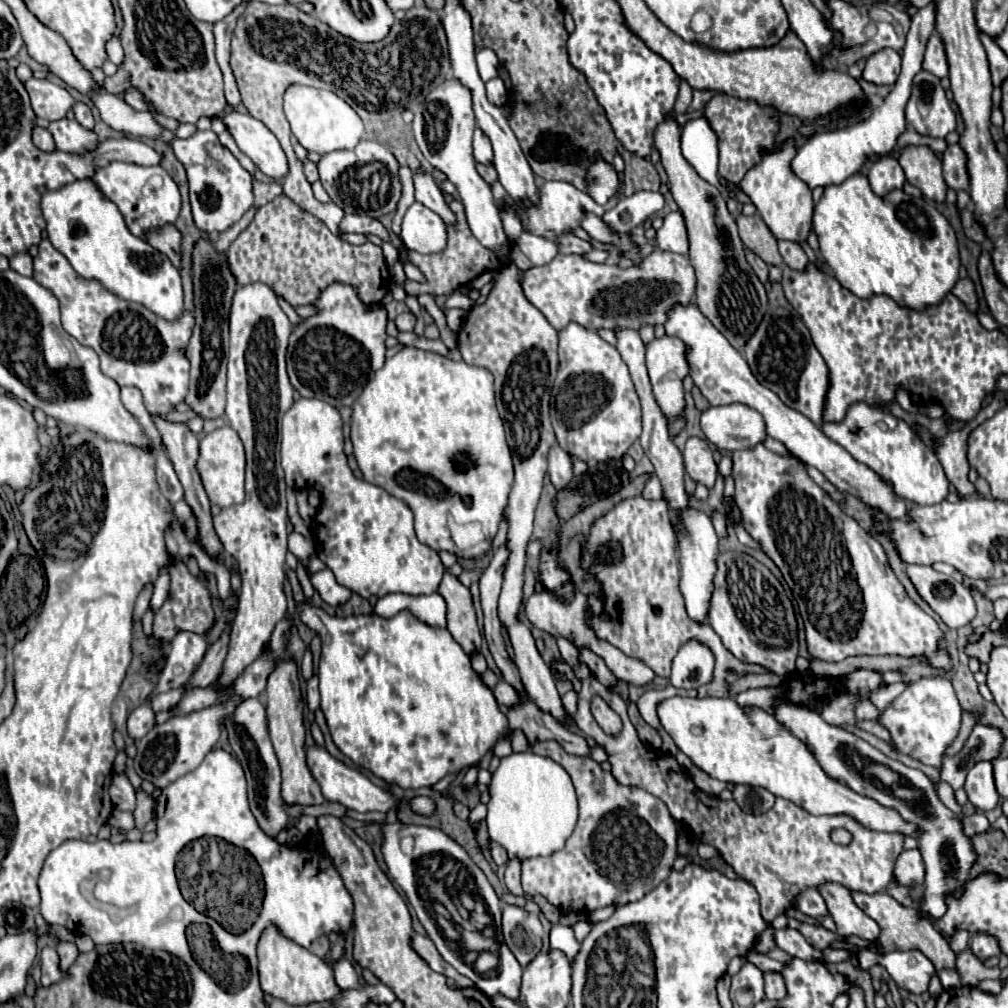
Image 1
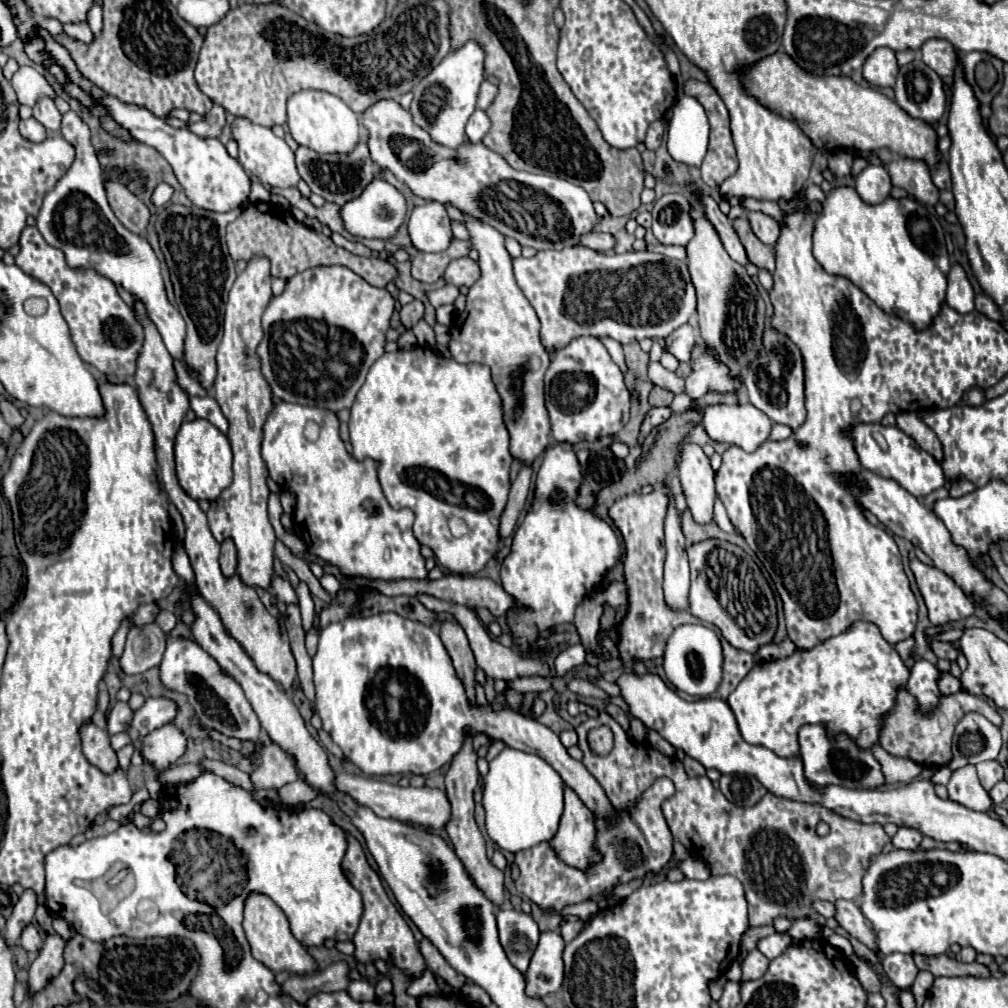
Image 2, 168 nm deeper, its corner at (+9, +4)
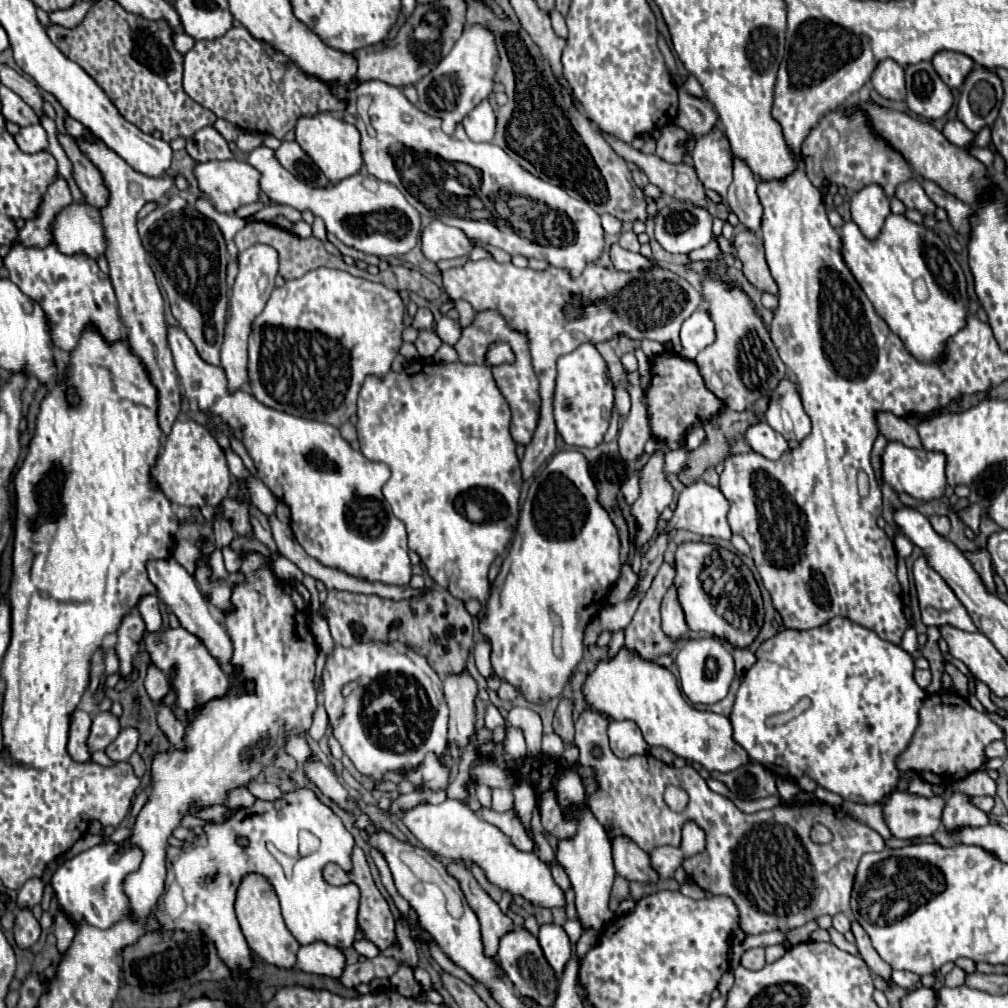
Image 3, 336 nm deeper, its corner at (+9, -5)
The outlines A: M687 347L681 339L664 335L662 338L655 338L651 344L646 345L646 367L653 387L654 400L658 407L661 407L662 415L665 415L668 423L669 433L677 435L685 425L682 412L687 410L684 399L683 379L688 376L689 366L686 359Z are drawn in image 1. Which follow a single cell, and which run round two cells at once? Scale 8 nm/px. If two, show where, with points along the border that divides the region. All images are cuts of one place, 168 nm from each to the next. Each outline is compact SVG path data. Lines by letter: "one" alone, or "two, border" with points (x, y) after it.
A: one

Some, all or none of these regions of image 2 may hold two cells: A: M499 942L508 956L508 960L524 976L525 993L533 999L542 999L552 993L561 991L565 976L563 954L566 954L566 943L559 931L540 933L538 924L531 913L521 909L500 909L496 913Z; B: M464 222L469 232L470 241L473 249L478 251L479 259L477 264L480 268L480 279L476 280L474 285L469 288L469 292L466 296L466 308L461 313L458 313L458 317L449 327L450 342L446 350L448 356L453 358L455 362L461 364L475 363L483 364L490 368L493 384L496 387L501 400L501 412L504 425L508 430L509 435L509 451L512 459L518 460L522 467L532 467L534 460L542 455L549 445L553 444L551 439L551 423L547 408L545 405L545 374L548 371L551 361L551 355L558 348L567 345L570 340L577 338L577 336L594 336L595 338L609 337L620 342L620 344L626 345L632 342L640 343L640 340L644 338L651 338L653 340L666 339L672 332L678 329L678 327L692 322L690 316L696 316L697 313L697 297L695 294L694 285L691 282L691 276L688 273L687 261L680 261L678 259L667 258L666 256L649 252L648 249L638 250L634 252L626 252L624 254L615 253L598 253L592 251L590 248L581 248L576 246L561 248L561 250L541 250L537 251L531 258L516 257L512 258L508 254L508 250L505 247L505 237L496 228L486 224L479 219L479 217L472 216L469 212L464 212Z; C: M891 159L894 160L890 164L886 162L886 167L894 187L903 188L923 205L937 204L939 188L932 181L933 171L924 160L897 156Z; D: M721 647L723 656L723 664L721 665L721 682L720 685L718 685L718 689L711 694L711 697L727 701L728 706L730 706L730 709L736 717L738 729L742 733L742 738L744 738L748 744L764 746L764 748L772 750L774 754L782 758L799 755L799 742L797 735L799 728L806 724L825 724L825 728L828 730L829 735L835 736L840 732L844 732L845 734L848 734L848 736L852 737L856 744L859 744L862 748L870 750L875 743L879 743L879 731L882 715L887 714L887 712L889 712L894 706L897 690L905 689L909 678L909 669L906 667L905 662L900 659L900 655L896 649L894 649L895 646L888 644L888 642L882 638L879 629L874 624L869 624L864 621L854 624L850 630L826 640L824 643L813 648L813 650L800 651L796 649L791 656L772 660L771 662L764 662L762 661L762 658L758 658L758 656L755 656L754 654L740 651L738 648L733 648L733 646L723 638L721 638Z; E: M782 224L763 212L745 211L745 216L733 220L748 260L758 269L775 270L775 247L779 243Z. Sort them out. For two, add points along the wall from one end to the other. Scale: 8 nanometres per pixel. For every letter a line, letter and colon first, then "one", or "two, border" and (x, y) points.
A: two, border (541, 933), (531, 953), (525, 972), (522, 974)
B: two, border (513, 259), (512, 273), (515, 282), (535, 311), (540, 324), (541, 343), (550, 355)
C: one
D: two, border (762, 661), (737, 684), (727, 696), (727, 700)
E: two, border (744, 216), (749, 221), (753, 233), (761, 241), (774, 249)

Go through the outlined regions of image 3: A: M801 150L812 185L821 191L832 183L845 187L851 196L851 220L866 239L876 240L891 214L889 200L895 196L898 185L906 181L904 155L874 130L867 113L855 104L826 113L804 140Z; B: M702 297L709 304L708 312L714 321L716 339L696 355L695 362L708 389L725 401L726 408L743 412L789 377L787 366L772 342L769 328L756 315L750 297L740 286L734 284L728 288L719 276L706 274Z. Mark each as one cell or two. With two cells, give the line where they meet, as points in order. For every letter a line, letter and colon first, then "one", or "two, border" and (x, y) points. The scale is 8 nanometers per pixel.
A: two, border (850, 195), (867, 184), (874, 183), (881, 188), (889, 199)
B: one

